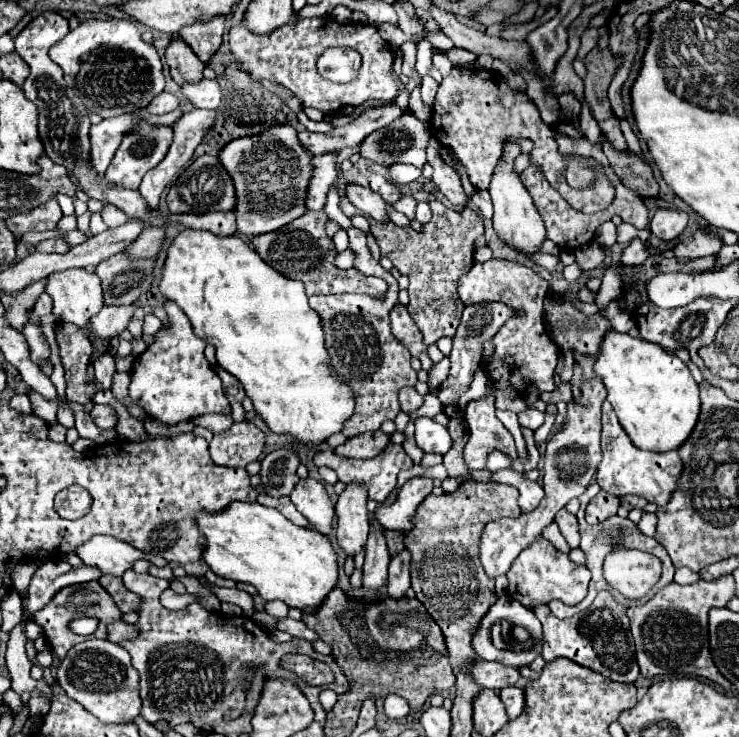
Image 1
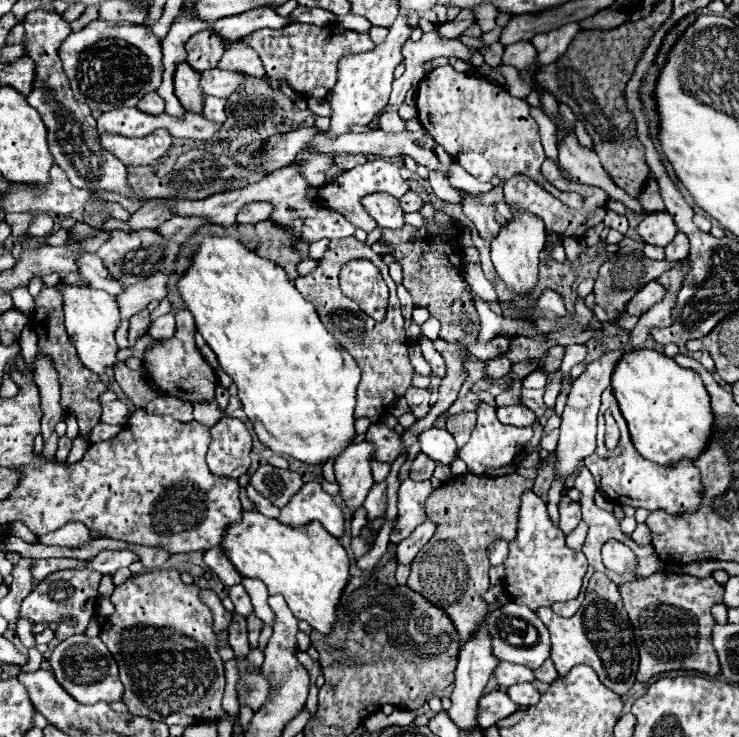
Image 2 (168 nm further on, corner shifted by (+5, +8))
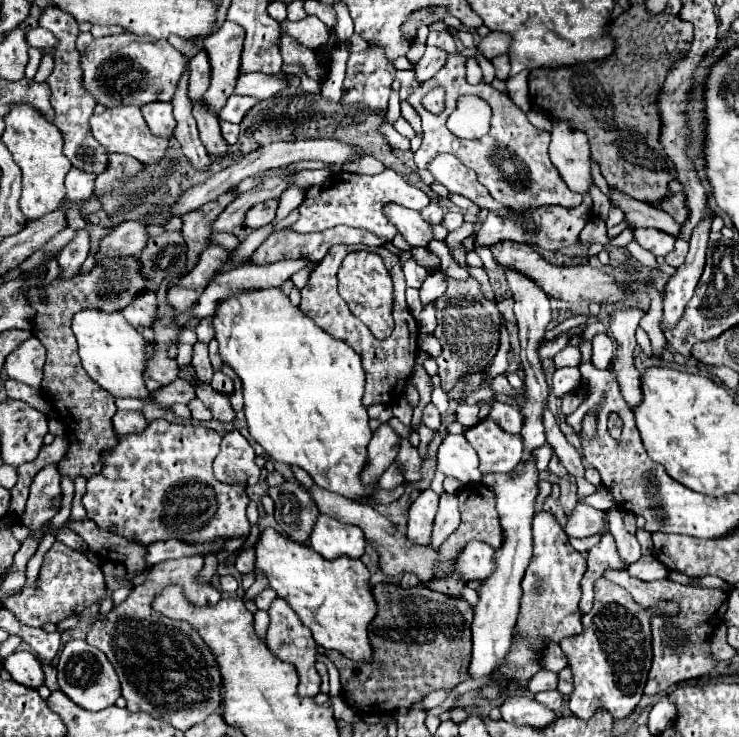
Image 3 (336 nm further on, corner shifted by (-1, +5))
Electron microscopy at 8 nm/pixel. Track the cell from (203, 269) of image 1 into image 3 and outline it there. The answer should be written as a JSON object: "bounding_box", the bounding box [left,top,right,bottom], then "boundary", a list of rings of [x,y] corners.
{"bounding_box":[212,288,372,498],"boundary":[[[282,288],[236,290],[218,304],[212,328],[222,362],[228,364],[244,384],[248,430],[266,454],[276,462],[304,468],[320,488],[338,492],[344,498],[370,496],[372,488],[364,488],[358,478],[366,462],[366,446],[372,438],[368,414],[362,404],[366,372],[360,354],[346,342],[324,332],[300,306],[290,302]]]}

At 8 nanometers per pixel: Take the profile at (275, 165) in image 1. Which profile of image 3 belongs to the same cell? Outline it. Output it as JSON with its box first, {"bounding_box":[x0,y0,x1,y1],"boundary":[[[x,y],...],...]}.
{"bounding_box":[246,200,278,228],"boundary":[[[268,200],[268,202],[262,202],[262,204],[252,206],[252,208],[246,212],[246,226],[250,226],[250,228],[260,228],[260,226],[264,226],[264,224],[270,224],[270,222],[274,220],[276,206],[278,206],[276,200]]]}

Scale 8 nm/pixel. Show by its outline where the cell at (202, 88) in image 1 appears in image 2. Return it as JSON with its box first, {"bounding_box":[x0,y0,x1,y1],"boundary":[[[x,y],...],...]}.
{"bounding_box":[200,69,244,97],"boundary":[[[212,69],[212,71],[204,71],[204,73],[202,73],[200,87],[202,87],[204,95],[228,97],[228,95],[232,95],[236,89],[240,89],[242,83],[244,83],[244,75],[242,75],[242,73]]]}

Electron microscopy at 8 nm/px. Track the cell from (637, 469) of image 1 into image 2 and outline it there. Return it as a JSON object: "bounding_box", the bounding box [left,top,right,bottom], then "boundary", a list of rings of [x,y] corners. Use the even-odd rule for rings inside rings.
{"bounding_box":[584,387,704,515],"boundary":[[[608,387],[602,395],[602,407],[600,407],[600,415],[598,415],[598,447],[596,447],[596,453],[588,455],[584,459],[584,465],[592,471],[598,491],[604,493],[616,505],[632,505],[636,509],[644,507],[648,511],[662,509],[662,511],[668,511],[670,515],[680,515],[680,513],[696,513],[698,507],[700,507],[702,495],[704,495],[700,471],[690,461],[682,461],[676,467],[662,467],[658,463],[644,459],[634,449],[626,421],[624,421],[622,413],[618,411],[618,401],[612,393],[612,387]],[[606,409],[610,409],[614,413],[614,419],[616,419],[616,423],[620,425],[620,431],[622,431],[620,445],[614,451],[608,451],[606,445],[604,445],[602,413]]]}

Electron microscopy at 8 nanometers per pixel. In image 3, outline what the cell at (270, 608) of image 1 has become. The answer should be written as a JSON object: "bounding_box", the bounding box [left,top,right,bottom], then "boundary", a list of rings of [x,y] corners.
{"bounding_box":[266,598,320,698],"boundary":[[[276,598],[268,610],[270,614],[270,626],[268,626],[268,634],[266,634],[266,646],[270,648],[270,652],[274,656],[278,656],[282,662],[288,662],[296,668],[300,684],[298,684],[298,696],[300,698],[314,698],[320,692],[320,676],[314,668],[316,662],[316,642],[310,634],[310,628],[302,626],[300,618],[294,614],[294,610],[282,600]]]}

